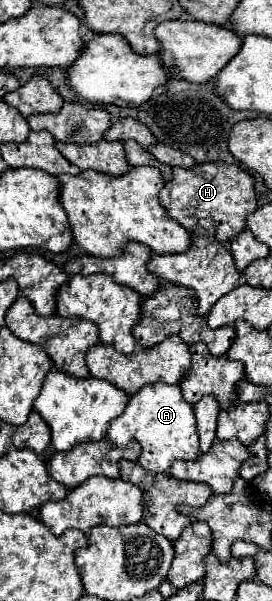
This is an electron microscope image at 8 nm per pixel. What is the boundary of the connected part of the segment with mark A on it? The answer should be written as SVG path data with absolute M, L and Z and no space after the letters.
M151 383L141 387L135 395L131 395L123 415L109 423L107 437L117 447L123 447L129 439L135 439L141 445L141 455L137 459L139 465L153 473L165 473L173 461L189 461L199 453L193 407L183 399L179 385Z

